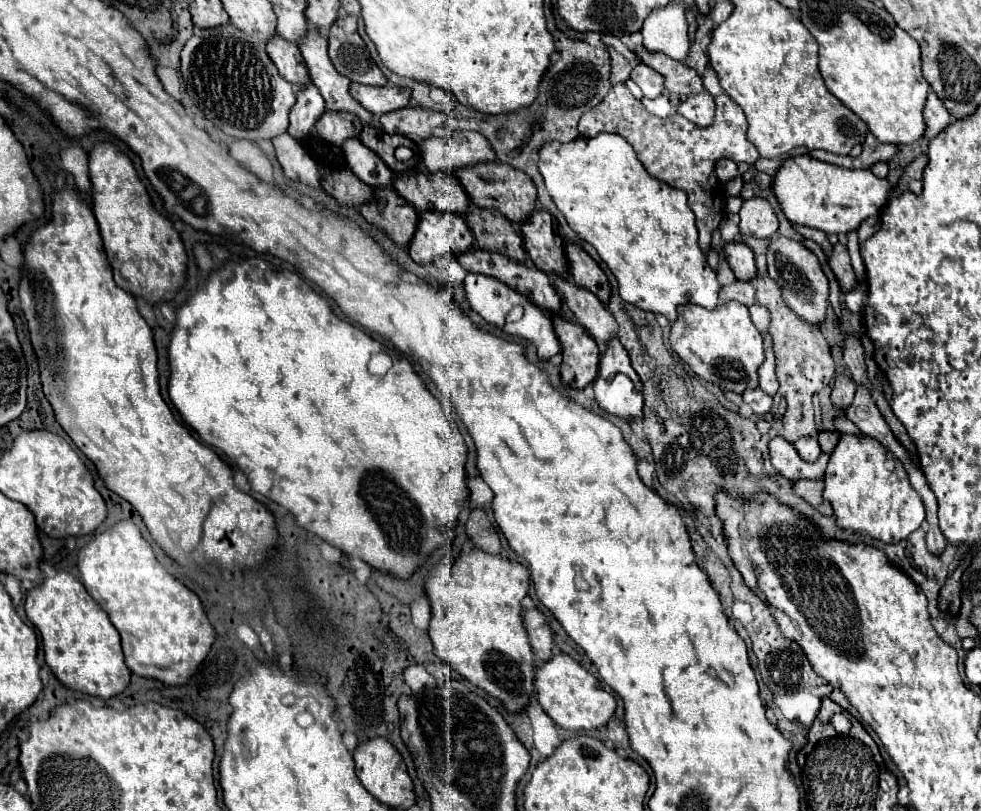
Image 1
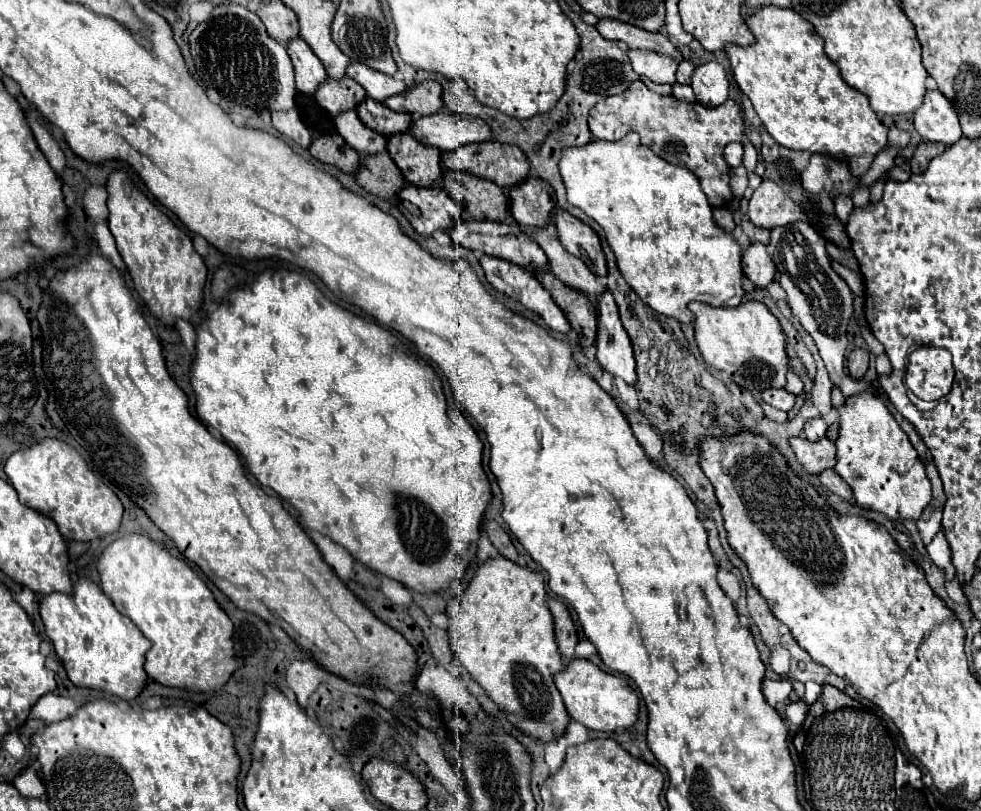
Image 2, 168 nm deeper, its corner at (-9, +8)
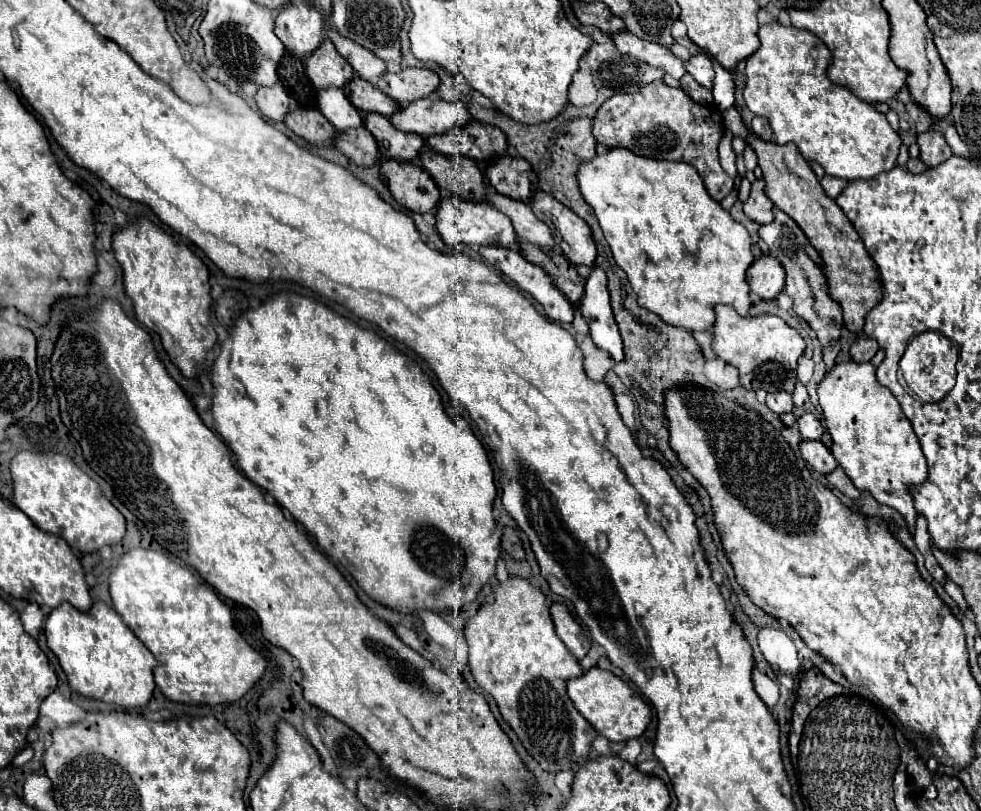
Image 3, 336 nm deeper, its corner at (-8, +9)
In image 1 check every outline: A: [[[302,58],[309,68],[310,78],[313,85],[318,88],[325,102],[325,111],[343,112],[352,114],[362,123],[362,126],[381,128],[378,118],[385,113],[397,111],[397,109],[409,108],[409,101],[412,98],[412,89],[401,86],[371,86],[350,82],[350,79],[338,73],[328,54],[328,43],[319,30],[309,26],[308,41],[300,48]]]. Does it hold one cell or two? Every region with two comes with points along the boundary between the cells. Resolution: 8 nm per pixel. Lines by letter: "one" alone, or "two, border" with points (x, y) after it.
A: two, border (351, 82), (348, 88), (349, 92), (377, 119)

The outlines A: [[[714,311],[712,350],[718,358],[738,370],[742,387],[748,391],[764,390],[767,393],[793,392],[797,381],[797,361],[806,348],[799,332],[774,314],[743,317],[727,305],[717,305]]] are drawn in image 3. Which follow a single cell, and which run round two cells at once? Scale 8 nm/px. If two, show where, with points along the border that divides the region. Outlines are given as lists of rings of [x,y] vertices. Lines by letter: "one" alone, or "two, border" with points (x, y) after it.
A: one

